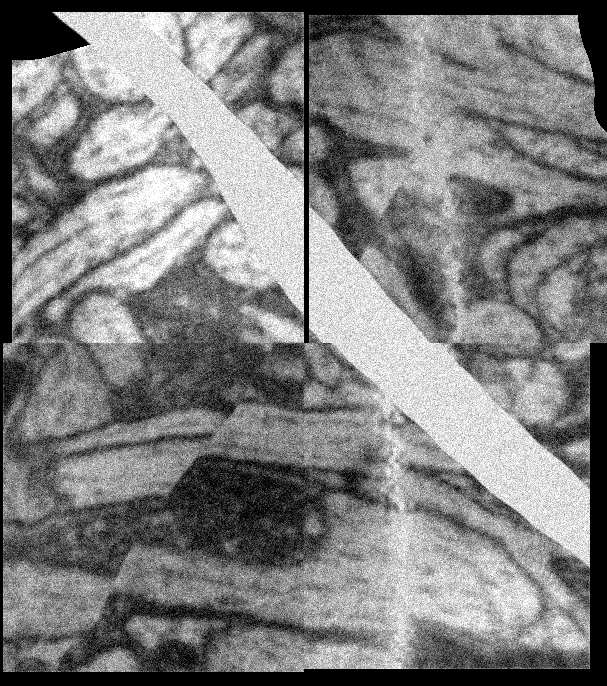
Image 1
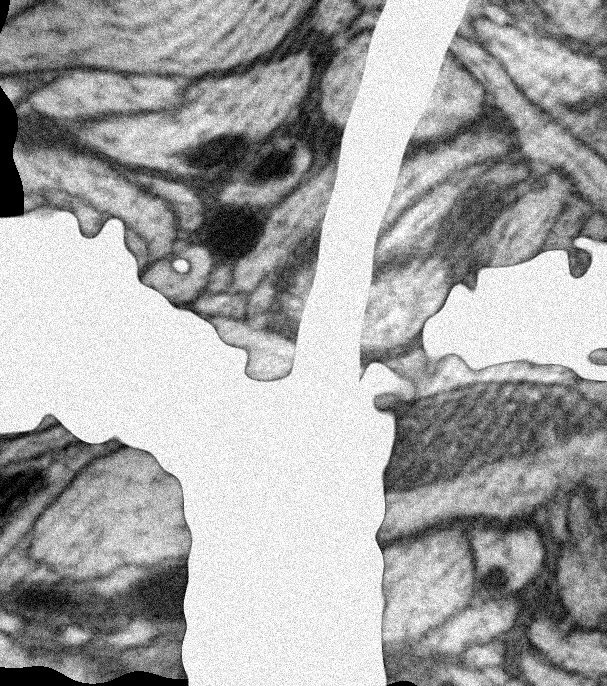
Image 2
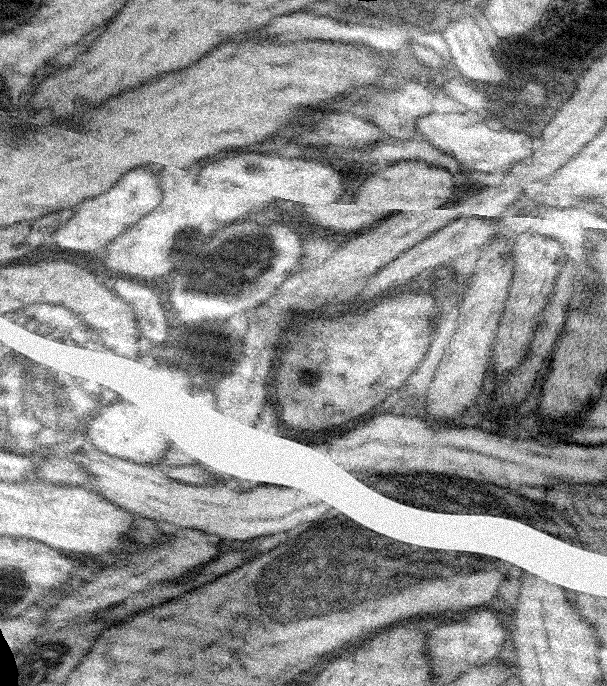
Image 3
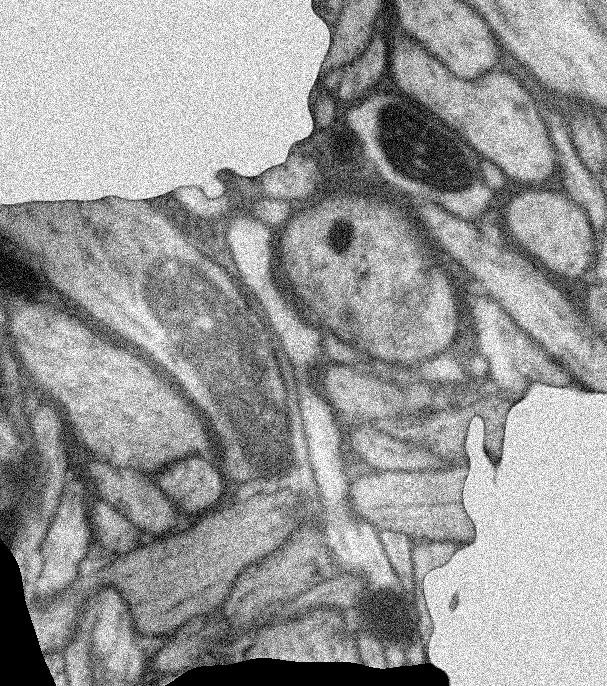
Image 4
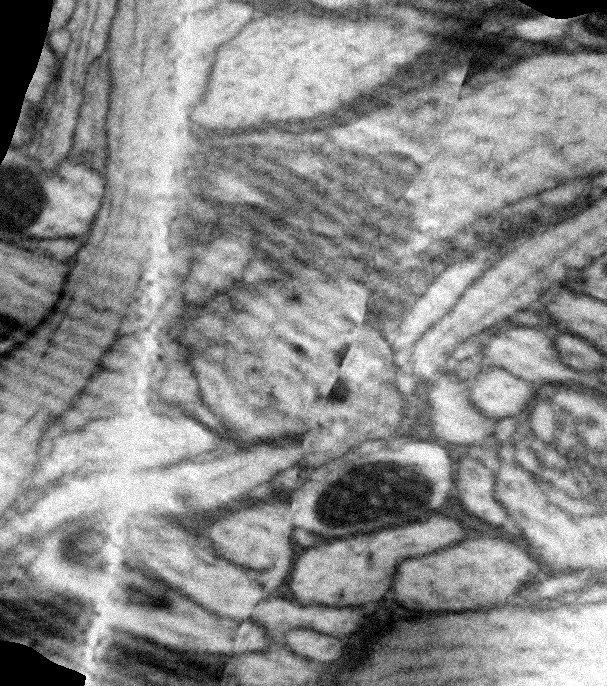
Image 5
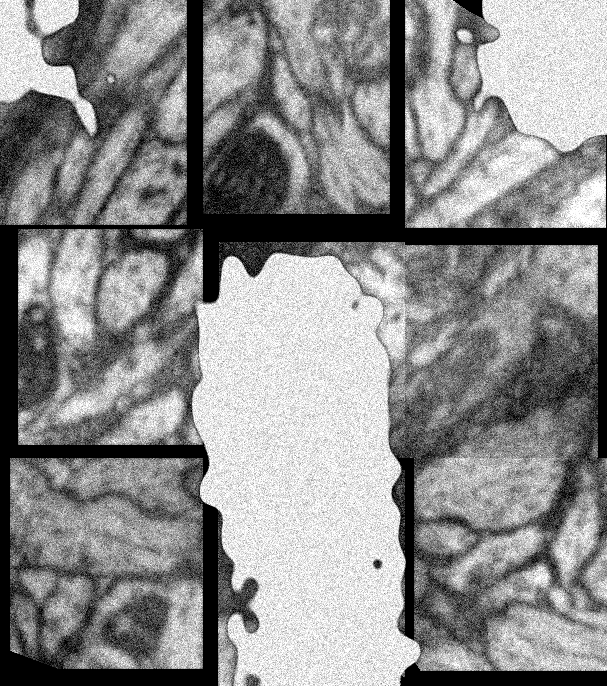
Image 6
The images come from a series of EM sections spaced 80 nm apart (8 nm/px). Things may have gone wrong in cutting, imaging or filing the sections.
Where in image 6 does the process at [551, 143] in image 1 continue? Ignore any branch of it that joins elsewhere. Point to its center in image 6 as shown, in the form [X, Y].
[230, 55]

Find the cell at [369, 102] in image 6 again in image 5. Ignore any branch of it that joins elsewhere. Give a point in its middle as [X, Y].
[496, 394]

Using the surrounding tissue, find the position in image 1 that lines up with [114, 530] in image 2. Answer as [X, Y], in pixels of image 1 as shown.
[473, 601]

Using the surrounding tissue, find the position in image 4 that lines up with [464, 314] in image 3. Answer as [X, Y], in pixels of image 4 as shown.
[428, 379]

